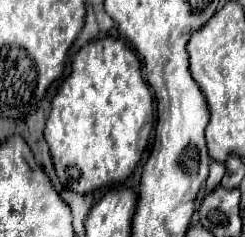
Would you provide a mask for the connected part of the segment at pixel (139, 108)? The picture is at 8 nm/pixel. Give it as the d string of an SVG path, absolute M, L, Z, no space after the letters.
M103 37L103 39L93 39L89 41L87 45L83 45L79 49L79 53L73 57L73 63L71 63L71 75L61 83L57 95L53 97L51 101L51 113L49 113L49 119L47 119L47 125L45 125L45 139L49 143L49 149L51 149L51 157L53 157L53 165L55 165L55 171L57 171L57 177L61 179L61 183L71 189L71 191L77 191L77 193L91 193L103 185L109 185L109 183L117 183L117 181L125 181L135 165L139 163L141 159L141 153L145 151L147 143L149 143L149 135L151 135L151 129L153 129L153 97L151 97L151 91L147 87L147 83L143 81L141 77L141 63L135 55L135 51L121 39L113 39L113 37Z

